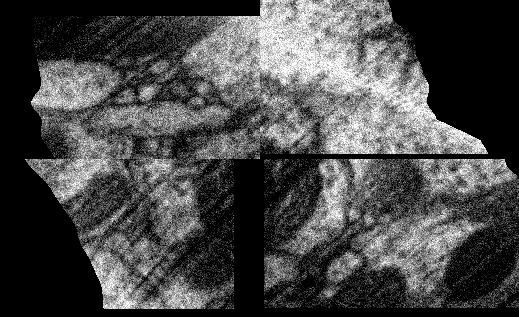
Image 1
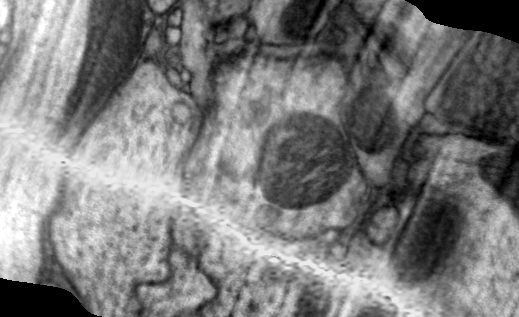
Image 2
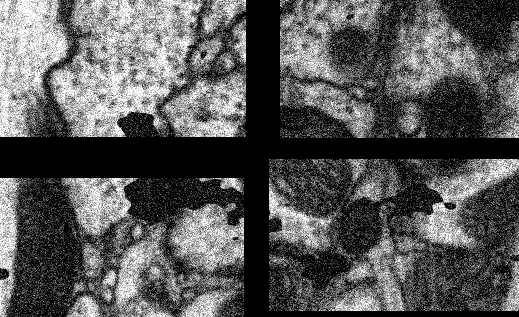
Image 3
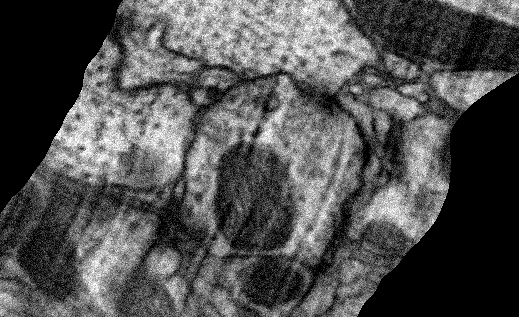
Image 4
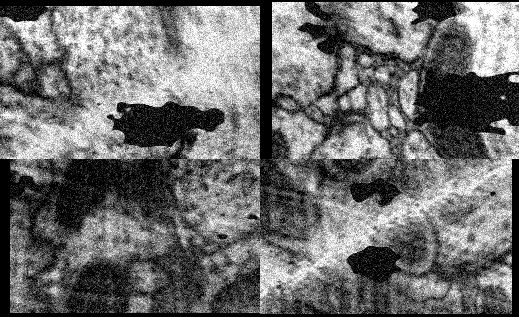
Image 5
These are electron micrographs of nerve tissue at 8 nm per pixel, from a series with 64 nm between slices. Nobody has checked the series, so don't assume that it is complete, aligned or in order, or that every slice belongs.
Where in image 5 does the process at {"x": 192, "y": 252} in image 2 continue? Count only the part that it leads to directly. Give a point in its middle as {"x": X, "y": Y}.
{"x": 51, "y": 84}

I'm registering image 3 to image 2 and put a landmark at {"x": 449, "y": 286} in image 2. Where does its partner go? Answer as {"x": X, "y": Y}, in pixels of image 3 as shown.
{"x": 493, "y": 81}

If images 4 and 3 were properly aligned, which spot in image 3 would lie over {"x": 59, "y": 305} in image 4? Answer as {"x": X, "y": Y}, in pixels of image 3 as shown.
{"x": 511, "y": 51}

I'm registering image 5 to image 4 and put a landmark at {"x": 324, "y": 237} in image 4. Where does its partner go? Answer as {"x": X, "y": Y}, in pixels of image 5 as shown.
{"x": 471, "y": 255}

